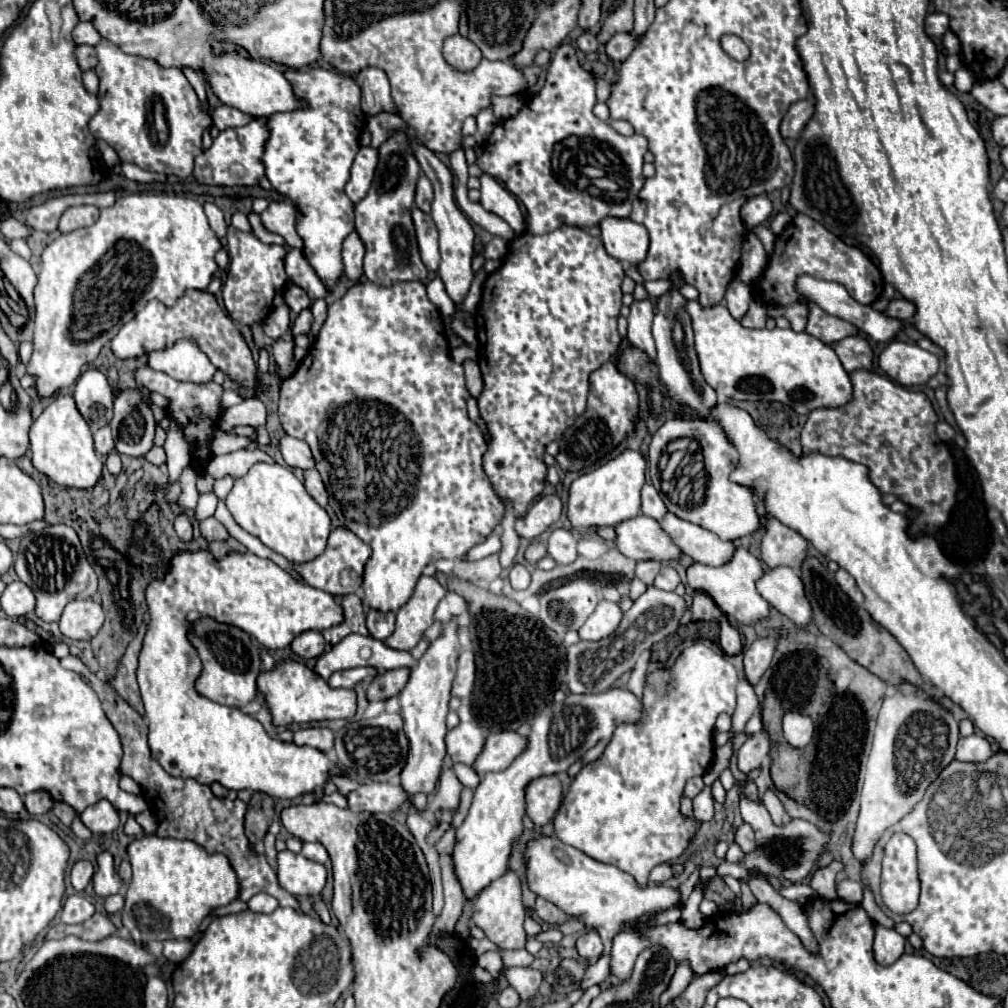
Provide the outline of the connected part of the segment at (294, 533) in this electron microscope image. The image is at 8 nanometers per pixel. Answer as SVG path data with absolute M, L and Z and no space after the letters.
M257 463L245 477L239 477L225 497L227 509L239 527L259 537L267 547L285 555L293 563L309 563L327 547L331 517L311 499L305 485L285 467Z

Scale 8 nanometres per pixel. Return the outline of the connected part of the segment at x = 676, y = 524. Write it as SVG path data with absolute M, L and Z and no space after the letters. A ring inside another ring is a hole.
M671 513L665 515L661 527L673 537L673 541L687 553L695 563L721 567L733 559L735 543L733 541L721 541L715 533L687 523Z

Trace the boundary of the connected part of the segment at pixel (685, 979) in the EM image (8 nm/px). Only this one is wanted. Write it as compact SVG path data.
M681 963L681 965L677 967L677 971L675 971L671 983L669 983L669 987L667 987L667 989L663 991L663 995L661 995L661 1005L667 1005L667 1003L671 1003L675 997L679 997L679 995L687 989L687 985L691 983L691 977L693 977L693 973L691 973L691 969L687 967L687 963Z

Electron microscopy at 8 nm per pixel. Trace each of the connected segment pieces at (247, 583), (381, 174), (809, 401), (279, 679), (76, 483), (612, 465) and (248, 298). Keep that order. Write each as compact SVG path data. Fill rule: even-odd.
M209 549L177 551L171 559L165 577L147 585L145 597L151 619L139 653L137 681L149 725L151 755L161 763L161 767L169 775L191 777L203 785L221 783L225 789L233 791L253 789L281 799L295 799L305 793L311 793L313 789L323 789L333 775L345 775L345 769L341 769L339 763L331 761L323 751L315 747L299 747L295 743L273 739L267 735L267 731L255 717L243 713L241 709L231 709L227 705L219 705L215 701L201 697L195 691L195 679L201 675L203 665L195 647L189 641L191 621L187 621L189 611L199 611L203 617L211 617L219 623L243 629L267 649L285 649L303 631L323 631L343 621L343 611L335 597L331 597L327 591L297 583L279 565L275 565L269 559L261 559L249 551L231 551L223 559L215 559Z
M405 133L391 135L379 147L379 165L371 189L365 199L355 205L355 231L367 249L363 271L371 283L391 287L401 281L419 281L427 277L411 221L411 207L419 173L419 165L411 153Z
M687 301L687 313L693 319L695 331L695 349L699 355L701 371L707 383L717 391L721 399L735 401L779 401L789 405L795 413L807 415L815 409L831 409L843 407L853 399L853 385L849 373L843 369L837 353L825 345L821 339L803 333L795 333L793 329L745 329L739 321L731 317L731 313L717 305L713 309L703 309L697 301Z
M283 661L273 671L261 671L259 691L265 693L275 725L311 723L321 719L351 719L357 713L357 693L353 689L333 689L327 681L313 677L313 671L297 661Z
M61 391L57 393L43 413L35 419L31 427L31 457L33 465L39 473L47 475L53 483L63 487L77 487L77 489L91 489L99 477L103 463L99 461L93 449L93 435L87 421L77 411L73 395Z
M625 451L603 467L575 479L567 501L567 519L571 521L573 531L591 535L597 527L617 527L619 523L639 515L639 493L645 483L645 467L641 453Z
M233 225L227 227L227 251L229 251L229 273L223 283L223 301L229 311L229 317L237 323L253 325L255 321L263 321L273 309L275 289L283 289L288 281L285 273L285 245L265 245L251 233L243 233Z

